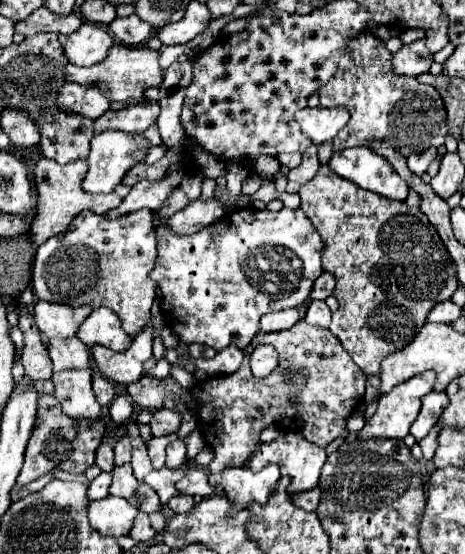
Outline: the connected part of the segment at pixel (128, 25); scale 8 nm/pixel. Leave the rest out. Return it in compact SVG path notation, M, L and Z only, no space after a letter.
M126 16L126 18L116 18L112 24L110 24L110 30L112 34L128 44L128 46L138 46L138 44L144 44L150 36L152 36L152 26L142 22L138 16Z

